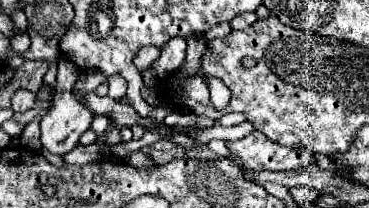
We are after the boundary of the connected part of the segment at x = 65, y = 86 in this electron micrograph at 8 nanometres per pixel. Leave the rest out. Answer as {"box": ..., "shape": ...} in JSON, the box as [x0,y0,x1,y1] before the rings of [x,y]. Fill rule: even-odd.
{"box":[40,58,94,156],"shape":[[[65,58],[60,59],[54,100],[52,100],[50,110],[48,110],[48,112],[42,116],[42,120],[40,120],[40,130],[42,130],[40,140],[42,140],[42,146],[48,148],[48,152],[58,154],[58,156],[64,156],[66,152],[70,152],[70,150],[74,150],[76,146],[80,146],[80,136],[90,128],[92,118],[94,118],[94,114],[92,114],[88,108],[84,108],[80,102],[76,102],[76,100],[72,98],[72,94],[70,94],[80,72],[75,66],[76,65],[70,60]]]}

